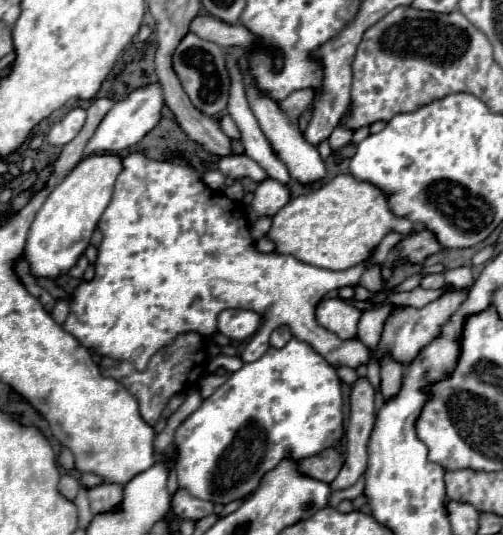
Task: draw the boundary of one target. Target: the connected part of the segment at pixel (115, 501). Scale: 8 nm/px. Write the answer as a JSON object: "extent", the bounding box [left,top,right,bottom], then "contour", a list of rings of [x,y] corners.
{"extent":[87,483,123,515],"contour":[[[103,483],[103,485],[97,485],[97,487],[89,489],[87,495],[89,495],[89,503],[91,503],[93,515],[107,513],[107,511],[115,511],[121,505],[123,487],[111,485],[111,483],[107,483],[107,485]]]}

